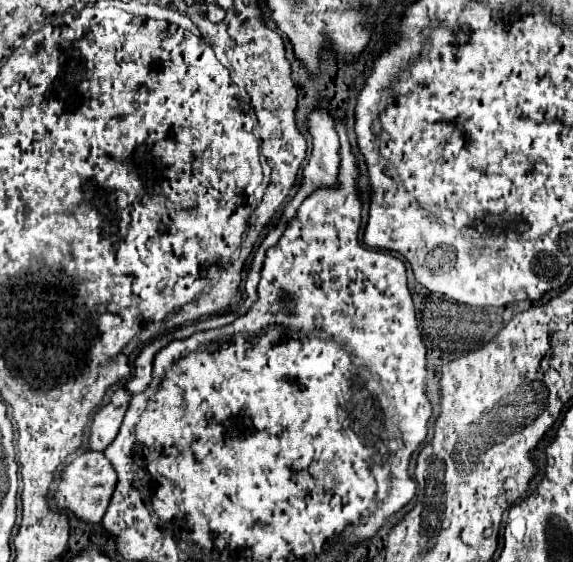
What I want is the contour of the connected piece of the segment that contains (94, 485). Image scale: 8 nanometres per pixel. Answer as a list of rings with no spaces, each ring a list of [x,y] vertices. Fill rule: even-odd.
[[[85,452],[63,468],[61,484],[55,492],[55,506],[61,512],[73,514],[75,518],[79,518],[85,524],[97,524],[97,522],[101,522],[101,518],[107,510],[115,484],[117,484],[117,474],[115,474],[115,468],[105,458],[105,454],[103,452]]]

